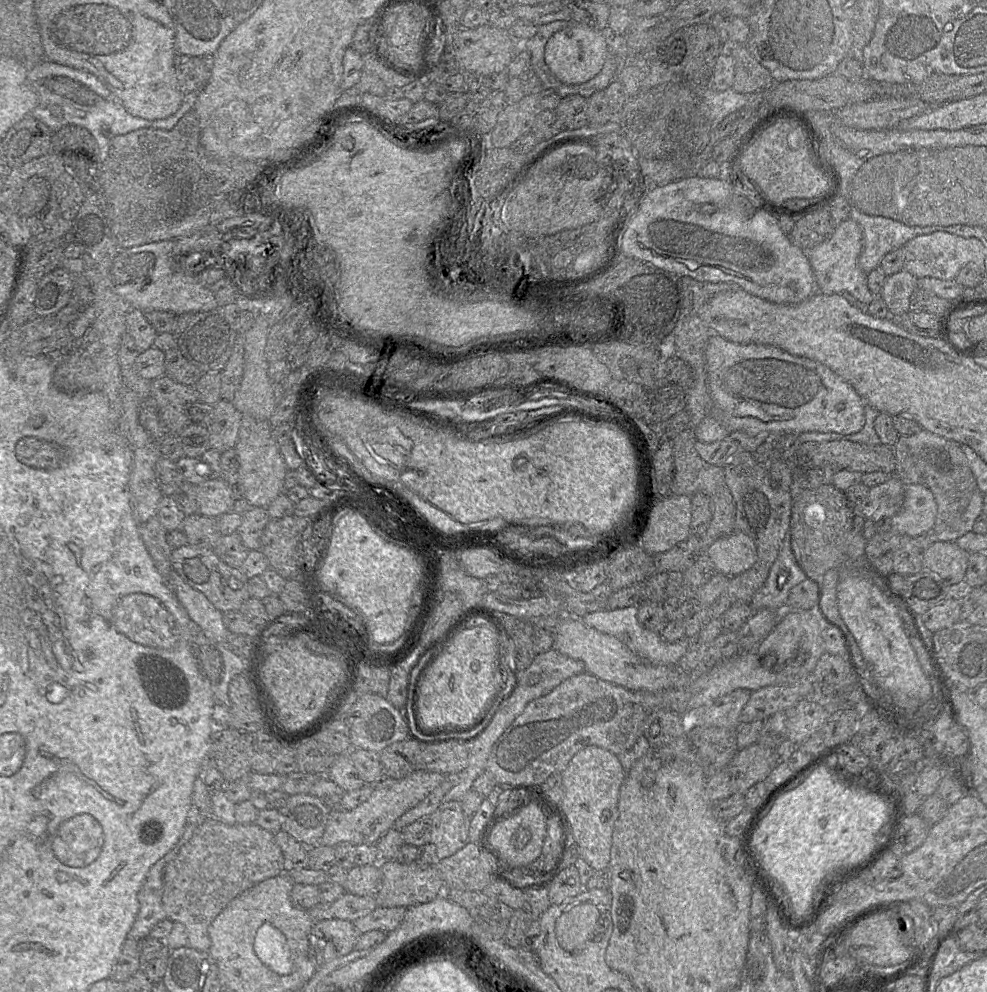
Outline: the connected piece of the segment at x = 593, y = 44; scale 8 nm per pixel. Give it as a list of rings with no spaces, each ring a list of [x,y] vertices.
[[[570,24],[557,31],[547,41],[544,61],[551,74],[564,84],[581,84],[592,79],[603,67],[607,58],[607,43],[600,31],[579,24]]]

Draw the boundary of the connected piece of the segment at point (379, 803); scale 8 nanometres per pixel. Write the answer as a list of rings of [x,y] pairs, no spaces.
[[[414,769],[400,779],[383,777],[373,785],[371,795],[354,809],[330,808],[320,844],[330,847],[344,842],[353,846],[375,845],[403,814],[423,801],[445,777],[446,775],[425,769]]]

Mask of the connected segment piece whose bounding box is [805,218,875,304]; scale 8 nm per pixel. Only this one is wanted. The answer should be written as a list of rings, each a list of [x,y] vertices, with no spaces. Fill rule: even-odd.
[[[851,218],[839,223],[828,239],[810,250],[805,250],[813,271],[817,292],[841,294],[849,292],[857,300],[870,304],[875,296],[867,285],[867,276],[859,266],[858,259],[863,249],[863,232]]]

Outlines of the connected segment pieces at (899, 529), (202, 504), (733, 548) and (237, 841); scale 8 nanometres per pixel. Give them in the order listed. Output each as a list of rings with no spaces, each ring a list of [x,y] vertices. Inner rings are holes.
[[[920,484],[904,488],[901,509],[890,519],[890,532],[918,537],[930,534],[935,524],[937,505],[931,491]]]
[[[209,479],[197,486],[197,513],[217,519],[231,511],[233,488],[223,479]]]
[[[734,530],[713,542],[705,553],[716,573],[735,577],[749,570],[756,561],[756,547],[750,537]]]
[[[209,817],[165,867],[162,904],[166,918],[185,926],[188,947],[208,951],[209,925],[228,903],[257,883],[282,873],[284,856],[274,833],[255,823],[227,825]]]

